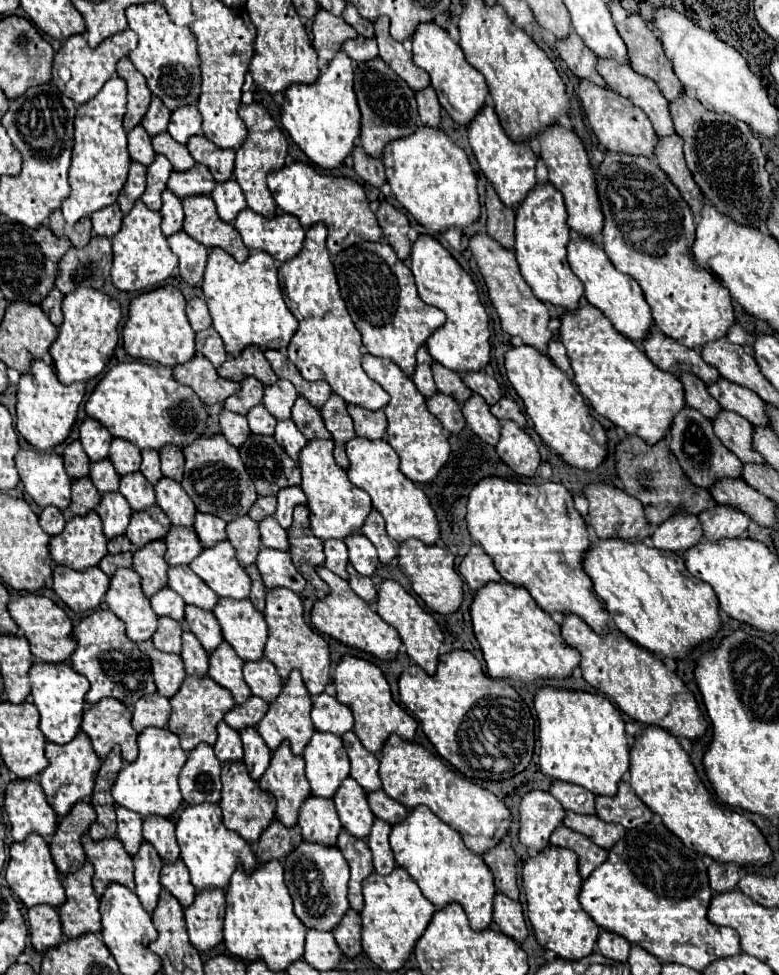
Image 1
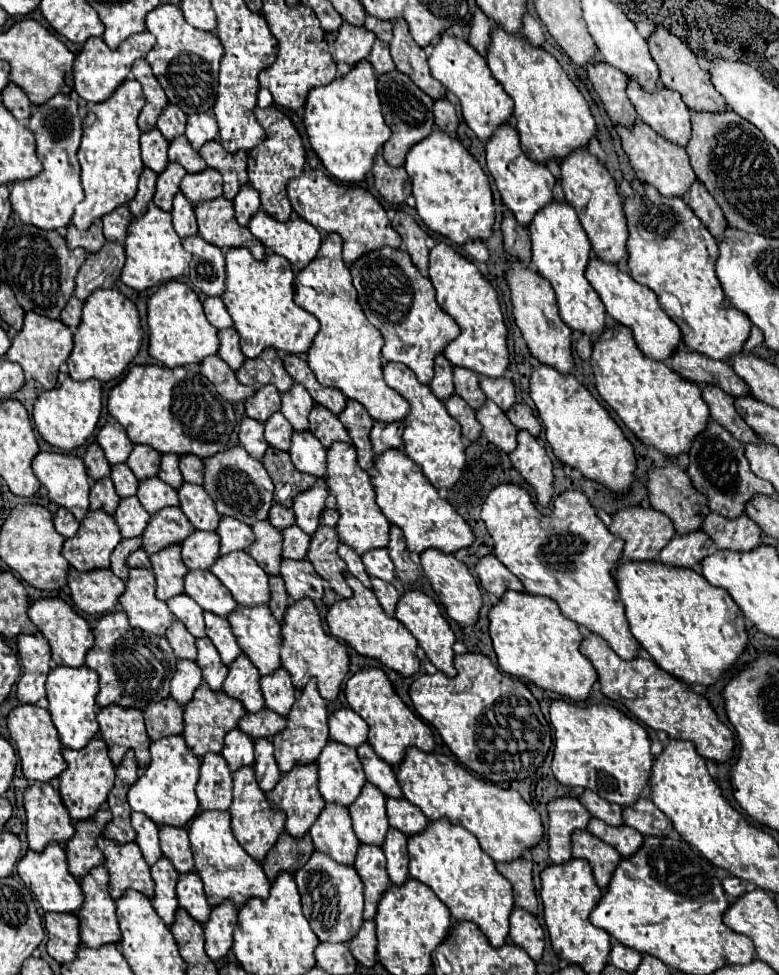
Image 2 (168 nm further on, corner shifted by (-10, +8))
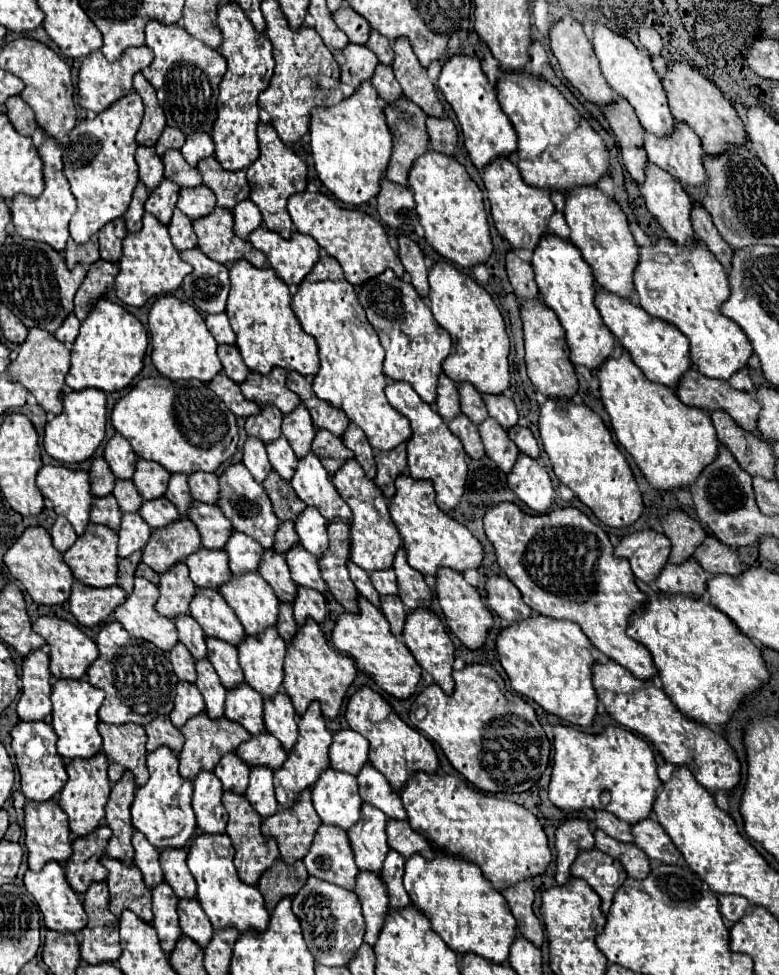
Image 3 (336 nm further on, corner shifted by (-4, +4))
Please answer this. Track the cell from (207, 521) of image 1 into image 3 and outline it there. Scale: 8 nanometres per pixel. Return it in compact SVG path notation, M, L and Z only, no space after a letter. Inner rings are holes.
M233 532L229 538L225 552L229 554L229 568L235 576L247 574L247 572L257 572L261 556L263 556L263 546L255 542L253 538L247 538L241 532Z

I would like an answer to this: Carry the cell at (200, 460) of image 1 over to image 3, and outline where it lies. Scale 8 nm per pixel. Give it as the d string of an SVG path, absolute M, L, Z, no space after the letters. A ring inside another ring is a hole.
M233 464L229 466L223 476L219 478L221 484L221 498L219 498L219 508L223 510L223 514L227 514L227 518L233 522L233 528L237 532L243 532L247 536L251 536L253 540L257 540L259 544L263 544L263 548L271 548L275 542L275 532L279 528L279 520L273 514L271 502L263 490L263 486L259 486L251 472L245 468L245 464Z

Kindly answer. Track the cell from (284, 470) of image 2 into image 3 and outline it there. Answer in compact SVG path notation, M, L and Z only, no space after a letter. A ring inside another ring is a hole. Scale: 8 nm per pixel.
M277 472L269 474L269 478L263 482L263 488L273 504L275 516L281 522L285 522L285 520L295 522L295 518L305 510L305 504L297 498L295 490L291 490L291 486L283 478L279 478Z

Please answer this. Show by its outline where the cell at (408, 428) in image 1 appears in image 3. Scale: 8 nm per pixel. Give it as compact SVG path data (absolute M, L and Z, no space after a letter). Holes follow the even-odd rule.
M391 382L385 388L387 400L389 404L399 410L403 416L409 418L411 428L413 428L413 436L407 442L407 454L409 454L409 474L415 480L431 480L435 494L437 494L437 506L443 512L451 512L453 508L459 506L463 490L465 490L465 482L467 482L467 454L459 442L459 438L447 428L447 424L443 422L443 418L429 406L425 404L415 390L411 390L411 386L407 386L405 382Z

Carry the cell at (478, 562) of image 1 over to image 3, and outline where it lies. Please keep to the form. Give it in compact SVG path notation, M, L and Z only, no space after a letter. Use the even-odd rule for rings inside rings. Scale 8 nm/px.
M491 576L487 580L487 604L507 622L521 622L533 616L533 610L525 606L519 590L505 576Z

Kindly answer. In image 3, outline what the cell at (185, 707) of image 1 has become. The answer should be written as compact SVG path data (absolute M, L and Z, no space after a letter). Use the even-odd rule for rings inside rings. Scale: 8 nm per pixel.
M205 712L191 718L185 726L183 726L183 736L185 736L185 746L179 754L181 766L179 766L179 774L187 780L195 780L197 774L201 770L209 770L213 772L213 768L217 766L219 758L223 758L223 754L235 752L237 746L241 742L247 742L251 738L251 734L247 734L247 730L243 730L243 726L239 726L237 722L229 722L227 718L219 718L219 720L211 720Z

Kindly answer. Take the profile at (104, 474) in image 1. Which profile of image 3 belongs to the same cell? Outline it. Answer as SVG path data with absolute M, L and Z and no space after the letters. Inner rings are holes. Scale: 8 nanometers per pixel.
M117 480L113 496L117 498L119 506L123 512L137 512L139 506L143 504L143 498L135 490L135 484L131 480Z

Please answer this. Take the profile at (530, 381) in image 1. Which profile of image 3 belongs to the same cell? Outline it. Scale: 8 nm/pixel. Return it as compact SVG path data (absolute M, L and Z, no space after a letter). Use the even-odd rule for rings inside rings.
M549 398L539 412L539 430L557 480L569 486L603 524L611 528L625 528L639 520L643 500L633 472L625 456L615 446L611 432L591 408L569 400Z

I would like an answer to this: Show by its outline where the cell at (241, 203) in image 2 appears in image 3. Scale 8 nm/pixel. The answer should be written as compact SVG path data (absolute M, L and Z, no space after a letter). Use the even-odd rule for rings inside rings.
M251 200L239 202L239 206L235 206L233 210L233 216L235 216L235 234L243 240L247 240L249 234L261 226L261 212Z

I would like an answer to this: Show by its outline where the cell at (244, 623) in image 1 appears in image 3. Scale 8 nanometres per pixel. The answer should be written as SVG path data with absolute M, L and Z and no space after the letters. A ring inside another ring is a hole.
M269 628L257 638L245 638L237 650L245 682L263 698L273 698L283 682L283 660L287 650L283 638L275 628Z

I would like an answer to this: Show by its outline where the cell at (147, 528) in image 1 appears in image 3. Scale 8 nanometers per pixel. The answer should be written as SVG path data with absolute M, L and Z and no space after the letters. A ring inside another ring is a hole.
M177 520L167 528L153 530L143 550L143 562L157 574L163 574L175 566L175 562L185 562L199 546L201 538L197 526L191 520Z

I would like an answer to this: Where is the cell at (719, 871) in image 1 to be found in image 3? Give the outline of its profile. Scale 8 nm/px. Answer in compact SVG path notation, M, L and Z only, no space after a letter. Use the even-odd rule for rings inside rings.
M719 896L719 910L721 910L721 916L729 920L727 924L739 922L739 918L745 916L747 906L749 902L743 896Z

